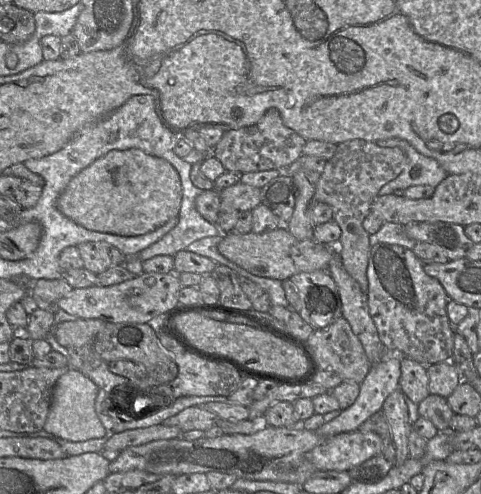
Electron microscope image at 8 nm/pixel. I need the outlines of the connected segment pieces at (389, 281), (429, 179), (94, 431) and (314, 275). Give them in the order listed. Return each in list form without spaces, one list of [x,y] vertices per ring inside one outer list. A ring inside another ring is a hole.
[[[384,243],[372,245],[367,278],[369,313],[386,350],[400,352],[425,366],[452,361],[455,328],[447,314],[450,299],[440,282],[425,273],[412,250]]]
[[[378,140],[374,143],[382,147],[398,147],[407,156],[404,170],[394,180],[385,184],[379,190],[378,196],[393,194],[395,190],[405,190],[417,185],[429,185],[435,188],[449,175],[435,159],[422,155],[405,140],[388,142]]]
[[[69,368],[54,386],[50,410],[43,429],[72,442],[102,438],[105,435],[105,428],[95,410],[97,394],[98,387],[90,377],[76,368]]]
[[[327,271],[298,273],[289,280],[299,295],[298,314],[314,330],[342,317],[339,292]]]

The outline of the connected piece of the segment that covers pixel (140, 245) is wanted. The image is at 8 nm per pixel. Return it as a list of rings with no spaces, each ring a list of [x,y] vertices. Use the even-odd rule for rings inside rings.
[[[170,219],[164,225],[160,226],[156,230],[142,235],[123,236],[106,232],[97,232],[97,233],[103,234],[104,242],[107,242],[112,246],[114,246],[116,249],[119,249],[127,257],[137,257],[142,250],[146,249],[150,245],[160,240],[165,234],[167,234],[172,228],[174,228],[177,222],[178,219]]]

